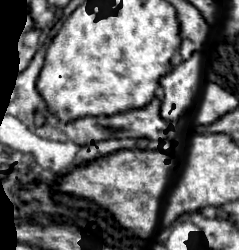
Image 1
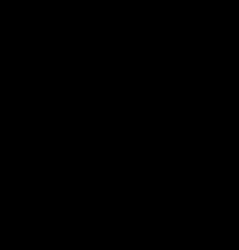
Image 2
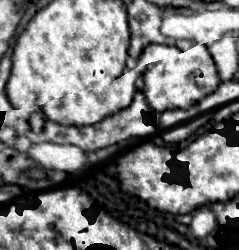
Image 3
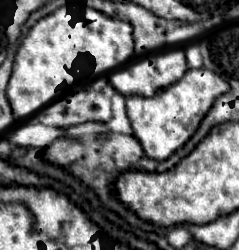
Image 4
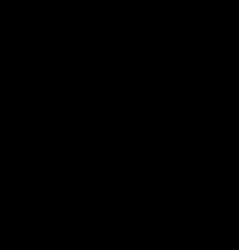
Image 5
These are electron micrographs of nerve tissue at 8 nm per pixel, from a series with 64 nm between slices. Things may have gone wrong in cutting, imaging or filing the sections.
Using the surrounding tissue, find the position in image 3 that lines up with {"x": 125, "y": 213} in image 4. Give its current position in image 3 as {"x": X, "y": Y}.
{"x": 144, "y": 198}

